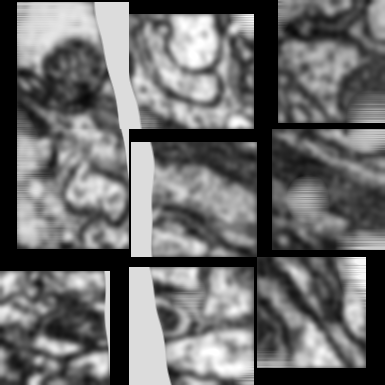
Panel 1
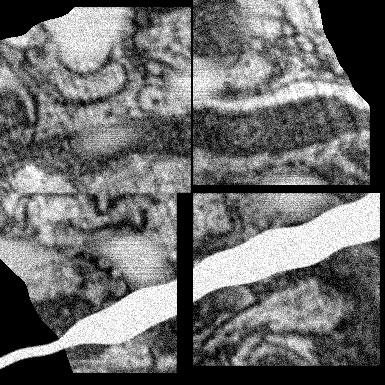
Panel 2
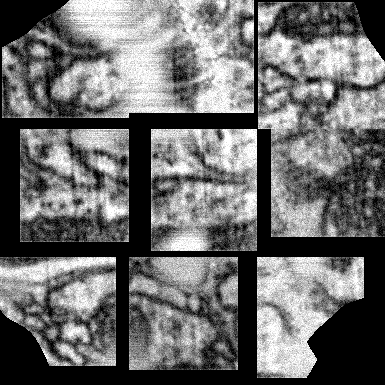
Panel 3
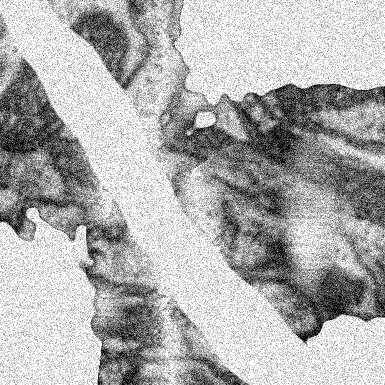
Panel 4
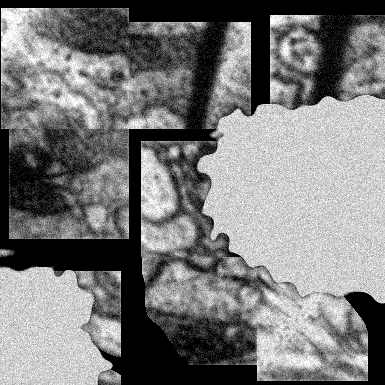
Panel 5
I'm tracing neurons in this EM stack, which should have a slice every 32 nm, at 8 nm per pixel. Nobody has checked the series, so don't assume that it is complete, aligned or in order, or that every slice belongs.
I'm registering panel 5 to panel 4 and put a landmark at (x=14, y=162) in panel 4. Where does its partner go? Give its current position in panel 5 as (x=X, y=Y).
(x=87, y=180)

